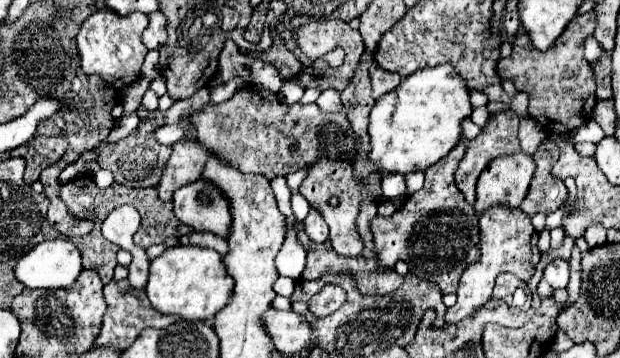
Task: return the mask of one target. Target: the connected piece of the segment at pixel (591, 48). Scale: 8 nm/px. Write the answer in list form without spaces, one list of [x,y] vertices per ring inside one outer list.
[[[590,35],[588,39],[586,39],[586,43],[584,43],[584,47],[586,47],[586,59],[592,63],[592,61],[596,61],[596,57],[600,57],[602,49],[598,43],[596,43],[596,39],[594,39],[594,35]]]

